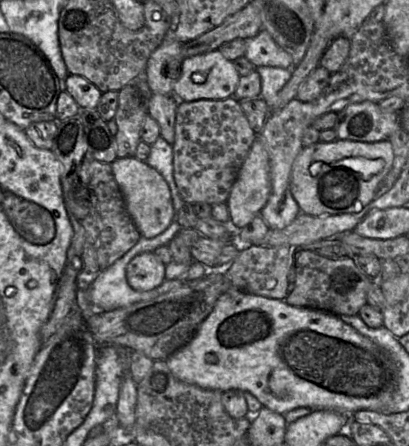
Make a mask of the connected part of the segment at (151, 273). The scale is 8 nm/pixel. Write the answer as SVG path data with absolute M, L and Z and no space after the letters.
M153 252L141 253L128 263L126 280L135 291L150 291L165 281L165 265Z

